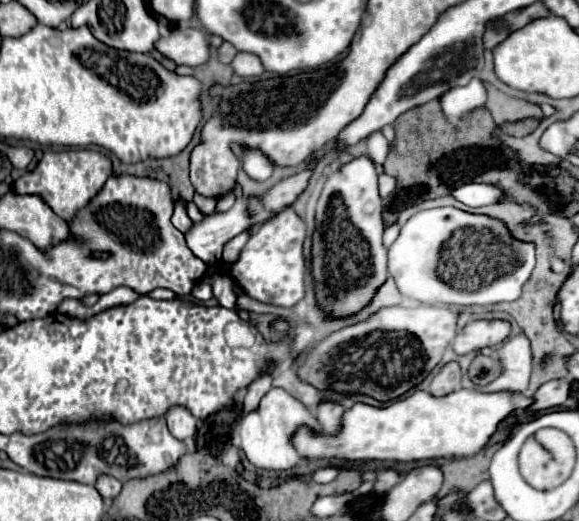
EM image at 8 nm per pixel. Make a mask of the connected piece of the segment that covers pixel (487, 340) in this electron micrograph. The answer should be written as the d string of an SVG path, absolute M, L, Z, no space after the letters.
M472 321L464 329L458 331L458 335L452 341L452 349L458 355L466 355L472 351L478 351L482 347L492 347L504 341L510 333L510 325L506 321Z

